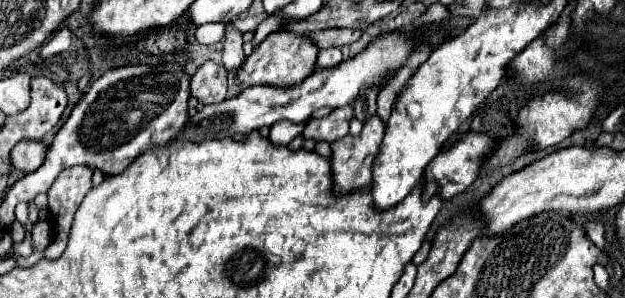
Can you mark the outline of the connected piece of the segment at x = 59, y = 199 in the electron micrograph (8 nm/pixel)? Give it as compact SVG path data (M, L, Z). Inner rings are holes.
M72 167L68 171L62 171L56 183L52 183L48 191L48 207L54 223L54 239L46 249L46 257L56 259L64 253L74 213L90 189L92 189L90 167Z

